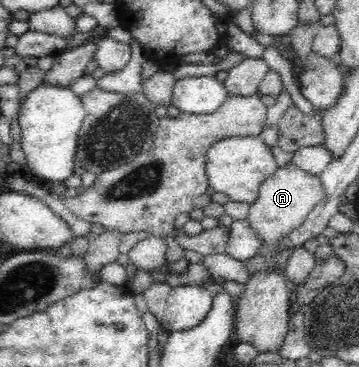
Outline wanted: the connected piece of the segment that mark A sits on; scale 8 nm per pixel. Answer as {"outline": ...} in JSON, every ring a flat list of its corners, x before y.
{"outline":[[292,160,284,166,276,166,259,186,259,194,255,202,249,204,245,219,251,229,263,239,262,250,259,255,275,256,281,249,279,243,292,233,313,210,313,207,323,198,323,185,320,178,301,170]]}

